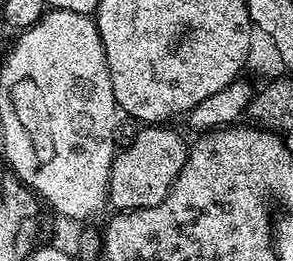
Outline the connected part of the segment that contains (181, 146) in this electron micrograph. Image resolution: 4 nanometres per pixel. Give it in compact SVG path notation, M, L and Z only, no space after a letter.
M145 126L133 136L133 141L113 158L109 175L108 203L117 212L130 212L140 208L154 208L167 198L183 162L189 157L190 145L173 129L173 126Z

